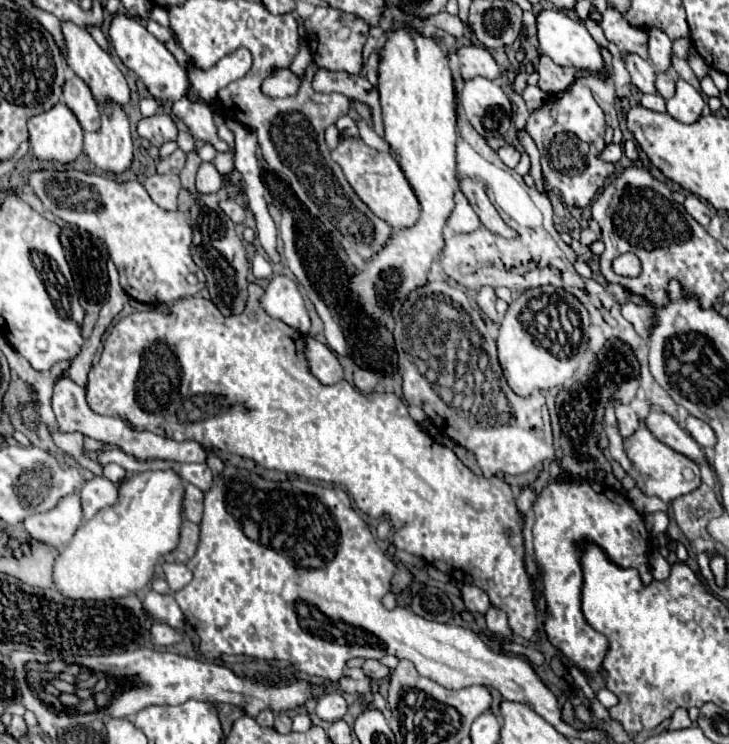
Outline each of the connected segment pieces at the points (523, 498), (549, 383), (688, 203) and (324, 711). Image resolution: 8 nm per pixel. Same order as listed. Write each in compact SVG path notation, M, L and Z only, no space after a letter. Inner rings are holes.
M527 487L527 489L523 489L521 495L517 497L517 511L521 513L523 519L527 519L529 511L533 509L533 503L535 503L535 499L537 499L535 489L533 489L533 487ZM527 489L531 489L531 491L527 491Z
M527 291L509 305L509 311L505 313L505 317L501 321L499 337L497 337L497 353L499 353L499 363L503 369L503 375L509 383L509 387L519 397L527 397L533 391L545 391L545 389L553 389L553 387L561 385L565 379L569 379L577 371L577 365L579 365L579 357L559 359L551 351L537 347L537 339L533 339L533 335L529 335L529 331L525 331L525 325L519 321L519 315L521 315L525 303L529 303L529 299L533 299L533 295L535 295L533 291Z
M687 195L683 207L687 209L687 213L689 213L697 223L701 223L703 227L709 225L709 207L707 207L699 197L695 197L695 195Z
M327 693L321 695L317 701L317 715L323 721L337 721L343 719L343 715L347 713L347 703L339 693Z

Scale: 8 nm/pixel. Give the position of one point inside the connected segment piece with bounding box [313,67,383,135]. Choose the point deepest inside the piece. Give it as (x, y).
(356, 86)

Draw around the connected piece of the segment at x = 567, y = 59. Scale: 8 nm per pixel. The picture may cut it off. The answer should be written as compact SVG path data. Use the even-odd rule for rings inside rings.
M545 9L537 15L537 31L539 31L539 47L541 51L553 59L553 63L561 65L561 67L573 67L573 69L581 69L581 71L589 71L589 73L597 73L601 75L605 71L605 61L599 49L599 43L591 37L591 33L587 31L587 27L577 21L571 19L565 11L559 9Z

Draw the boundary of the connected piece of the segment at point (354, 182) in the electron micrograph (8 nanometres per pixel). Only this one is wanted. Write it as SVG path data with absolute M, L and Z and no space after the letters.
M341 133L341 141L331 151L331 157L343 169L345 179L349 181L357 197L371 209L375 217L383 219L393 229L411 227L417 221L419 215L417 197L413 195L413 189L409 187L405 175L401 175L401 167L397 167L397 159L391 153L381 153L377 149L371 149L359 137L349 137Z

